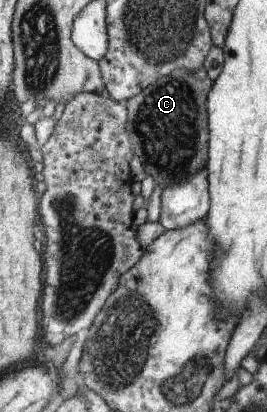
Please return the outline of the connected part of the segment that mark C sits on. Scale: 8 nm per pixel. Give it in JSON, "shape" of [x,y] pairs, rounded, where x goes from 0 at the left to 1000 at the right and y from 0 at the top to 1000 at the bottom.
{"shape":[[[768,163],[712,175],[704,167],[659,167],[644,189],[607,189],[599,199],[566,204],[524,228],[476,243],[468,252],[483,267],[476,311],[491,320],[491,342],[502,350],[506,374],[539,393],[547,420],[607,459],[659,451],[719,432],[734,417],[775,408],[779,350],[787,350],[787,303],[779,240],[798,214],[798,197]]]}

